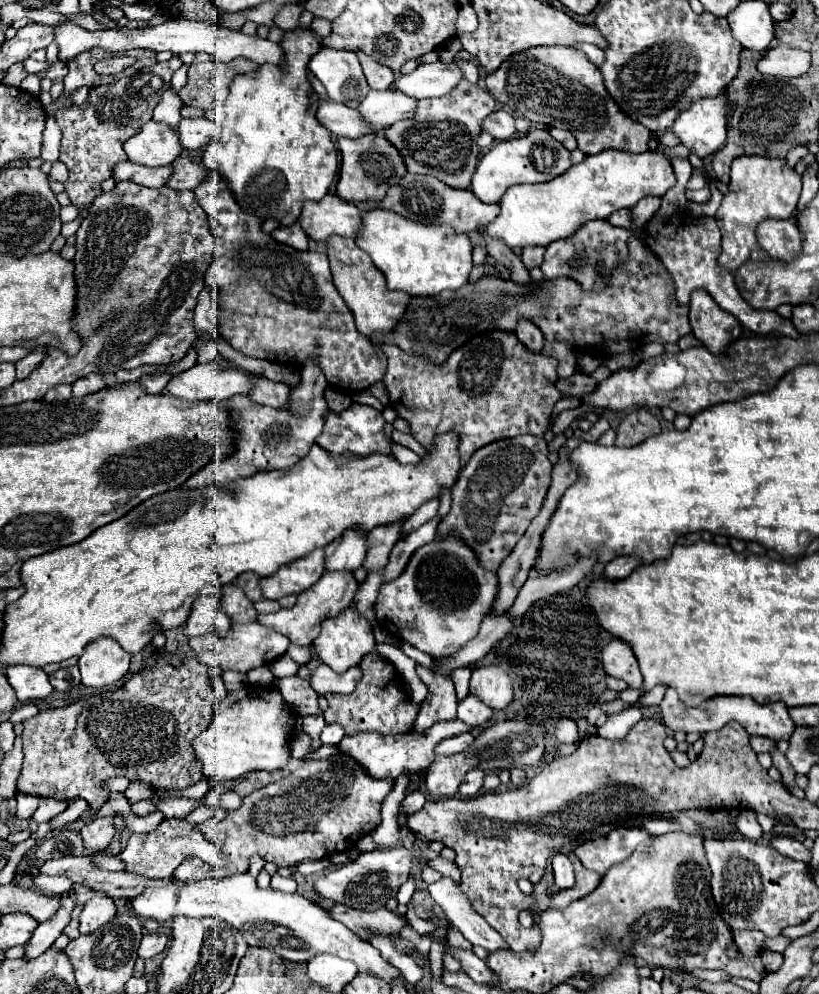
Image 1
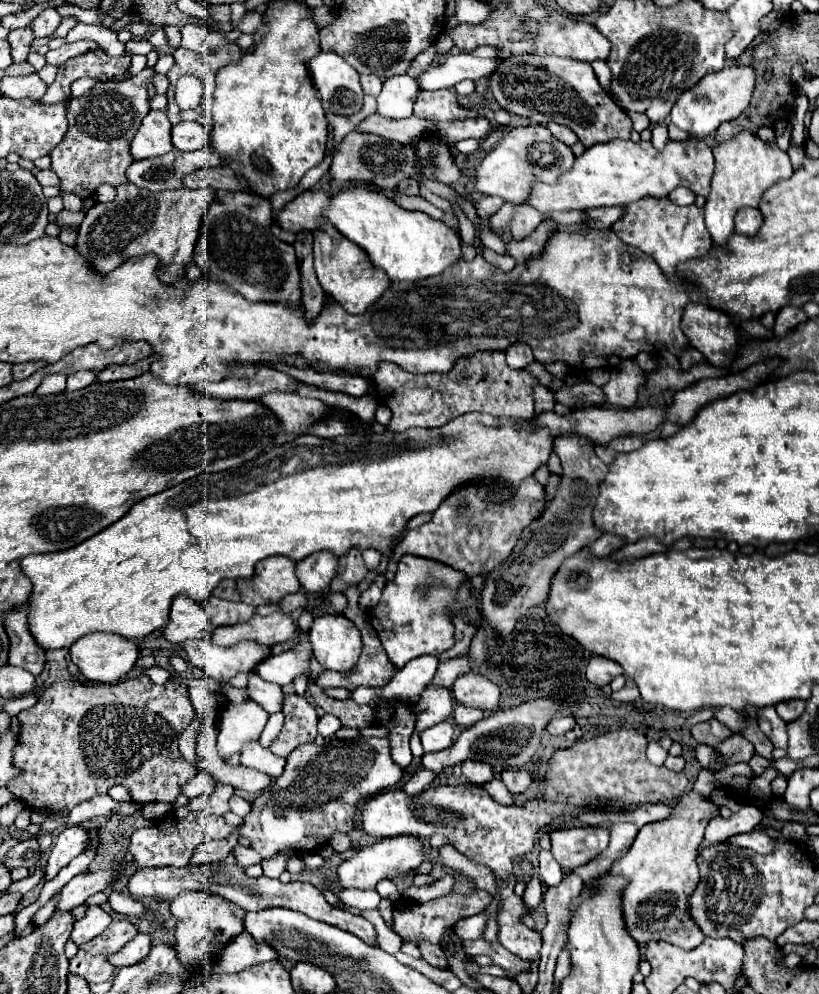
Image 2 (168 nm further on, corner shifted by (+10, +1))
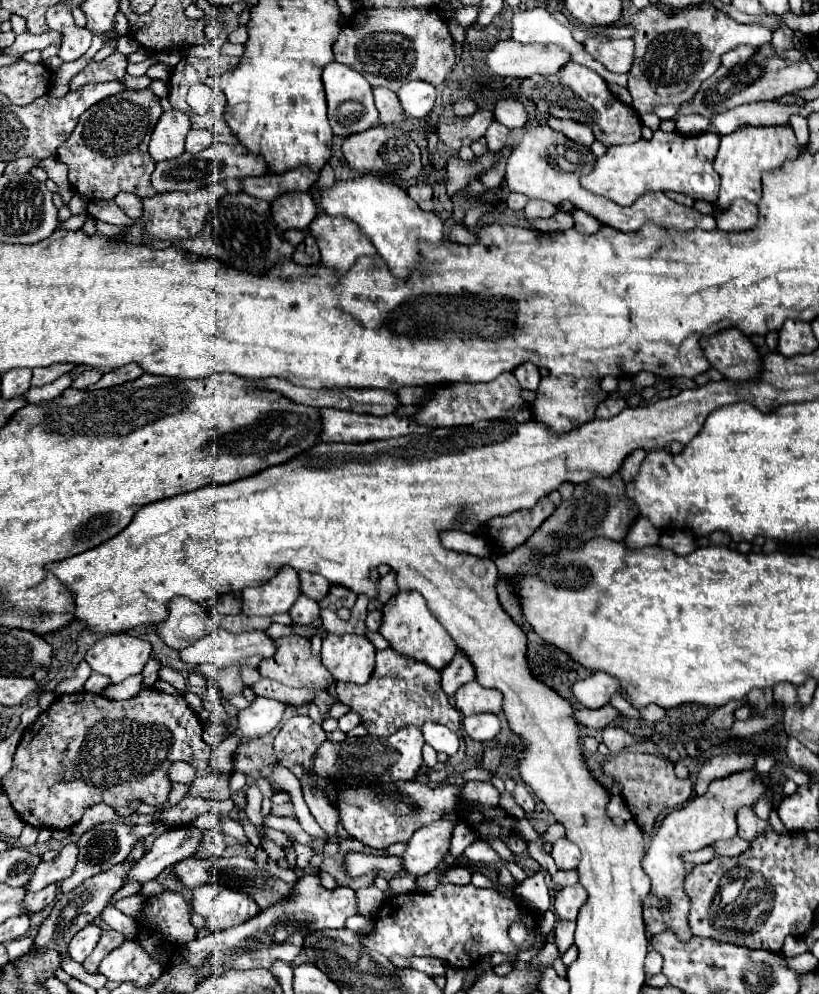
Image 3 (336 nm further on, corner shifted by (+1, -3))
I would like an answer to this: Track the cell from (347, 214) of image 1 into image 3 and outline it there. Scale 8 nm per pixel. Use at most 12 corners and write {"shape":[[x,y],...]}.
{"shape":[[309,192],[271,202],[279,228],[307,230],[317,216]]}

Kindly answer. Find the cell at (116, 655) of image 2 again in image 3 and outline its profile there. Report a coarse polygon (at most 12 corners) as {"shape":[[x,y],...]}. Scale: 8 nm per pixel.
{"shape":[[129,634],[103,636],[89,666],[123,682],[141,674],[151,644]]}

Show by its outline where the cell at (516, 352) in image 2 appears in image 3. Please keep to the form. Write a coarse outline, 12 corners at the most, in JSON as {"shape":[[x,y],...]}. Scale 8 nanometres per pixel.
{"shape":[[521,364],[513,374],[523,390],[537,390],[541,376],[535,364]]}

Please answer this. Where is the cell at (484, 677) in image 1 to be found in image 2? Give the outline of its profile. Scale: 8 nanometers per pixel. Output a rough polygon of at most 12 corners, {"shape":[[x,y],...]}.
{"shape":[[466,672],[452,686],[454,700],[490,712],[500,688],[478,672]]}

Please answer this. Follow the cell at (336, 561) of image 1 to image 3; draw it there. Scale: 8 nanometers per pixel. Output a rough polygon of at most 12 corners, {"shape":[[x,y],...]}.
{"shape":[[299,572],[301,592],[315,602],[331,584],[313,572]]}

